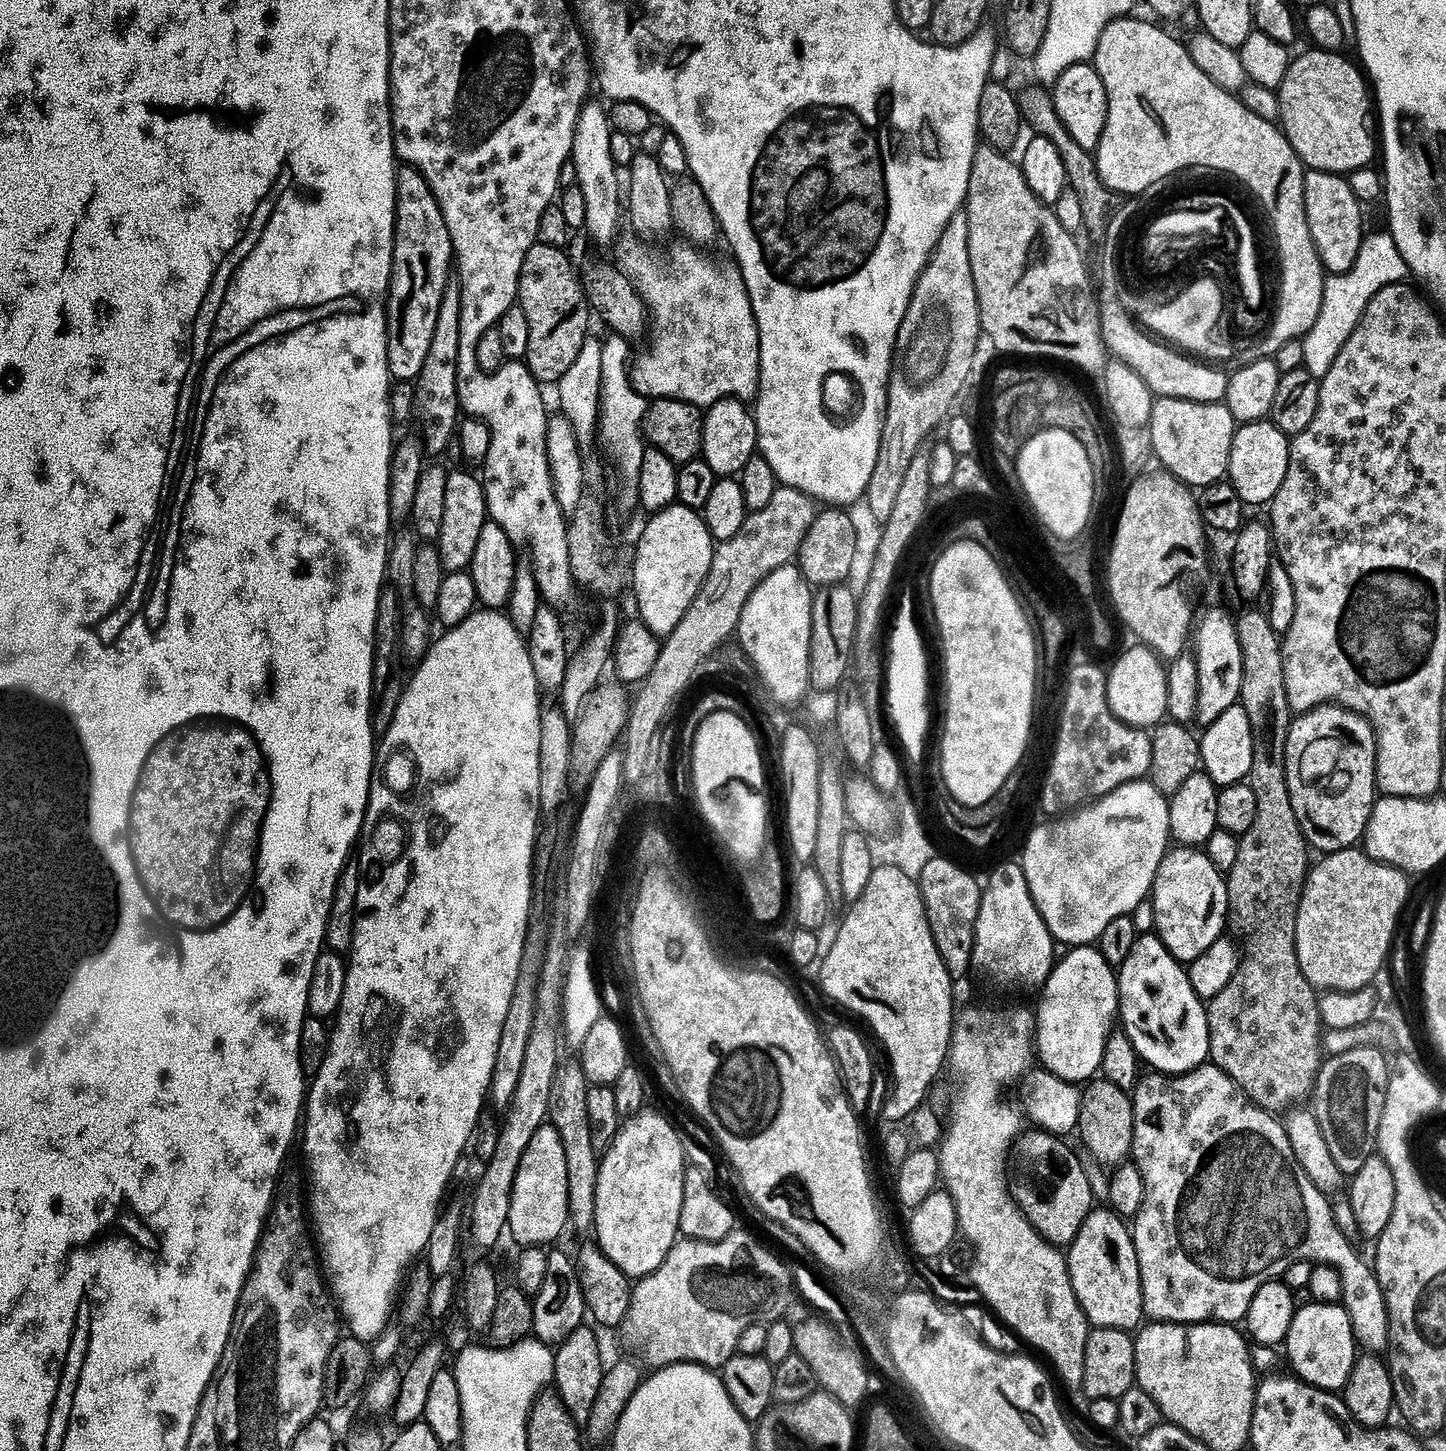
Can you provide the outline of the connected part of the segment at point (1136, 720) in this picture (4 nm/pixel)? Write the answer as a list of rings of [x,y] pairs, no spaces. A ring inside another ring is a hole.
[[[1135,646],[1116,660],[1112,673],[1107,673],[1106,689],[1108,709],[1130,729],[1152,730],[1165,723],[1168,712],[1169,673],[1166,664],[1147,646]]]

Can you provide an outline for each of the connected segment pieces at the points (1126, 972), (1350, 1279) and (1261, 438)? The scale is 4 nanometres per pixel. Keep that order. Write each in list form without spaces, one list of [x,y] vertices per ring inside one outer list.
[[[1155,934],[1137,935],[1133,949],[1124,964],[1118,968],[1120,981],[1119,1023],[1127,1034],[1139,1059],[1149,1064],[1149,1069],[1170,1076],[1184,1076],[1205,1063],[1210,1056],[1210,1030],[1208,1009],[1191,985],[1185,965],[1176,960],[1160,937]]]
[[[1321,1197],[1315,1205],[1312,1221],[1307,1230],[1307,1238],[1295,1255],[1297,1262],[1316,1262],[1320,1266],[1335,1269],[1342,1286],[1342,1304],[1351,1316],[1352,1329],[1359,1347],[1370,1354],[1385,1353],[1390,1346],[1388,1307],[1384,1298],[1384,1290],[1377,1278],[1375,1269],[1358,1256],[1353,1243],[1342,1234],[1336,1222],[1333,1201],[1329,1197]]]
[[[1258,420],[1254,424],[1242,424],[1237,427],[1228,463],[1228,476],[1233,490],[1240,495],[1244,506],[1271,505],[1278,490],[1282,490],[1282,482],[1286,482],[1289,447],[1289,437],[1268,420]]]

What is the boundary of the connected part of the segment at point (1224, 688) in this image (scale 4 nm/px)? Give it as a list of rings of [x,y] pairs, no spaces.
[[[1232,616],[1227,620],[1208,620],[1208,624],[1199,621],[1204,632],[1195,629],[1194,653],[1198,674],[1195,679],[1200,683],[1200,693],[1196,696],[1196,720],[1204,726],[1216,726],[1220,719],[1240,704],[1240,691],[1244,675],[1242,650],[1236,633],[1236,622]]]

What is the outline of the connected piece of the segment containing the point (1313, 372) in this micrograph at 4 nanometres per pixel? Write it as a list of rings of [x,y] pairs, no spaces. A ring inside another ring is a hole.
[[[1381,230],[1377,236],[1365,235],[1362,246],[1358,250],[1358,258],[1354,266],[1344,276],[1329,275],[1325,282],[1324,301],[1317,322],[1302,340],[1304,345],[1304,364],[1308,367],[1307,375],[1319,382],[1326,374],[1330,374],[1330,366],[1334,366],[1334,358],[1346,346],[1350,334],[1358,326],[1366,306],[1382,290],[1391,284],[1402,284],[1409,279],[1410,273],[1394,238],[1387,231]]]

